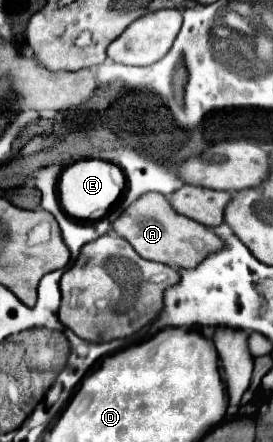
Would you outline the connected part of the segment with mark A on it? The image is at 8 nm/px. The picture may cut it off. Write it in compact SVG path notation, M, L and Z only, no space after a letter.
M146 193L128 209L124 209L124 213L114 221L114 231L120 237L128 239L128 243L140 257L176 269L194 269L196 263L202 263L206 255L220 251L224 245L222 239L206 225L192 221L184 215L176 215L170 201L160 193Z

